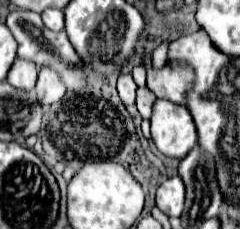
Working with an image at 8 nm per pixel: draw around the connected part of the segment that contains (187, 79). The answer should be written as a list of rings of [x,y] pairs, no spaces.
[[[144,59],[144,67],[148,69],[148,89],[156,97],[184,103],[184,93],[188,91],[188,87],[192,87],[192,71],[188,71],[188,67],[168,63],[160,71],[154,71],[150,67],[150,59]]]

